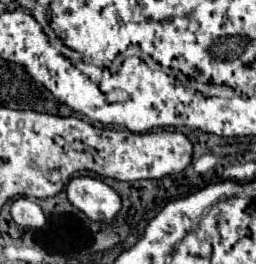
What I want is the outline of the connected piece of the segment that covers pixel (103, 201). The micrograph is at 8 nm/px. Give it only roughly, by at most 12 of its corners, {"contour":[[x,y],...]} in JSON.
{"contour":[[73,178],[67,198],[91,220],[113,220],[121,196],[103,180]]}

